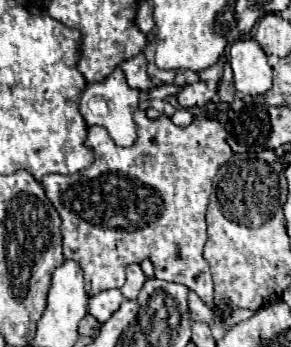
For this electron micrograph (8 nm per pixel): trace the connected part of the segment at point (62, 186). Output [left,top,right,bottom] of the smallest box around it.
[40,109,232,303]

